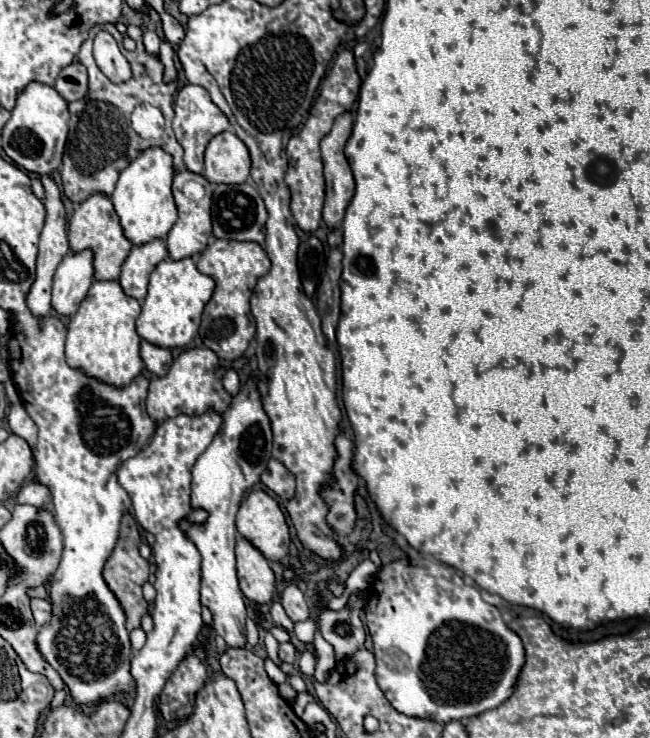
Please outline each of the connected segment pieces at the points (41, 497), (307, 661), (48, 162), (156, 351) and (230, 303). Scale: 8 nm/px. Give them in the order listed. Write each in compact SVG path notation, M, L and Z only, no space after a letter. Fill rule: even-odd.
M36 480L24 484L24 486L20 488L20 492L16 494L16 502L18 502L18 504L46 506L48 500L50 500L50 490L48 490L44 484L36 482Z
M306 649L301 653L299 667L301 673L305 674L306 676L310 677L314 674L315 659L313 655Z
M30 82L22 92L18 92L16 106L10 114L12 116L2 130L2 150L6 156L26 172L40 176L60 168L70 122L68 102L52 86Z
M142 342L140 344L140 358L144 362L144 366L148 368L148 372L156 374L156 376L166 376L170 364L172 364L172 354L166 348L158 348L150 342Z
M214 240L196 260L196 268L210 276L216 282L214 294L204 308L200 338L206 348L214 350L218 358L226 362L234 362L240 358L250 340L256 334L256 322L250 312L250 296L256 286L256 280L270 270L270 260L266 252L256 242L238 242L238 240Z

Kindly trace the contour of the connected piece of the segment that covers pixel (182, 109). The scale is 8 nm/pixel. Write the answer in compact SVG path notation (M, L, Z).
M186 84L178 90L176 102L174 102L174 112L176 112L176 116L174 116L174 122L172 122L172 130L176 134L176 140L184 148L184 164L190 172L202 174L206 144L216 134L232 130L232 126L230 126L228 118L224 116L224 112L210 100L208 90L202 88L202 86L196 86L196 84Z

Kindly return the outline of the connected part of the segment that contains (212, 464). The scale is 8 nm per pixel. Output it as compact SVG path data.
M254 370L252 378L246 386L232 398L228 410L222 414L222 428L198 456L192 468L192 494L190 506L202 508L208 512L202 524L194 524L190 520L180 520L182 532L186 538L194 542L198 552L202 554L202 574L200 574L200 602L212 612L212 628L220 634L228 646L242 648L246 646L246 602L238 588L236 576L236 524L234 516L238 512L238 504L246 490L250 490L258 480L266 462L272 458L272 430L270 420L262 408L260 394L256 390L258 370Z

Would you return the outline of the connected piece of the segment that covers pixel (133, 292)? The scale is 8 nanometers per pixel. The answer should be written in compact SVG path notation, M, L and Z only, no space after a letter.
M152 240L148 244L134 246L128 258L124 260L122 274L118 278L118 284L122 286L124 294L142 302L148 292L150 272L156 268L158 262L166 258L168 258L168 250L166 250L164 240Z

